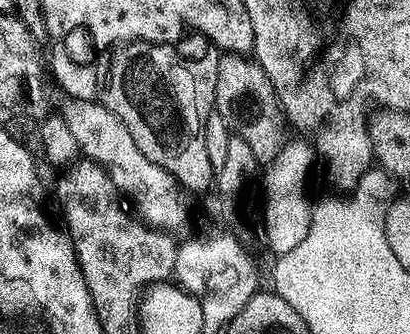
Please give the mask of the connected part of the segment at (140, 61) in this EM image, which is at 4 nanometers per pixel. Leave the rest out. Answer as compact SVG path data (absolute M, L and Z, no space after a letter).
M128 42L119 45L114 54L98 69L97 101L101 102L108 112L112 112L128 128L132 140L136 140L136 148L152 160L152 164L160 164L187 192L206 190L215 185L215 169L212 160L208 160L208 148L204 148L204 109L198 98L206 104L213 103L216 92L216 68L219 55L206 54L197 62L190 58L185 62L177 54L175 47L161 42Z

